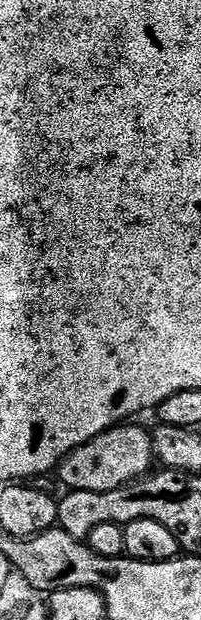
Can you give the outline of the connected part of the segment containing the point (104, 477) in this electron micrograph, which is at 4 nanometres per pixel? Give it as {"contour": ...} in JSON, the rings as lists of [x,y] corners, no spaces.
{"contour":[[[118,425],[105,431],[99,437],[79,445],[71,452],[59,468],[61,483],[69,491],[90,491],[107,493],[119,489],[132,479],[150,474],[155,463],[153,437],[148,430],[133,425]]]}

